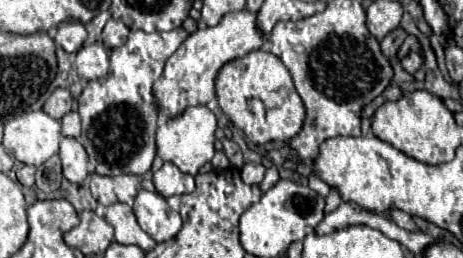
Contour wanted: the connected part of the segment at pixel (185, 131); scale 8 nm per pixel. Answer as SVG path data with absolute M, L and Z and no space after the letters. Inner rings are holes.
M191 106L179 118L167 120L157 128L157 156L163 162L173 162L181 172L195 176L203 164L211 162L215 154L215 128L217 120L207 106Z

